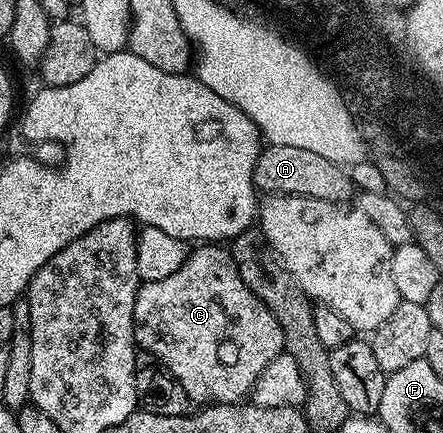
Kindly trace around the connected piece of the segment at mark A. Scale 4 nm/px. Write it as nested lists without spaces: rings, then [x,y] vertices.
[[[287,144],[266,145],[256,160],[253,185],[265,194],[306,195],[308,198],[327,200],[329,203],[348,203],[355,194],[355,187],[344,167],[327,160],[307,148]]]

